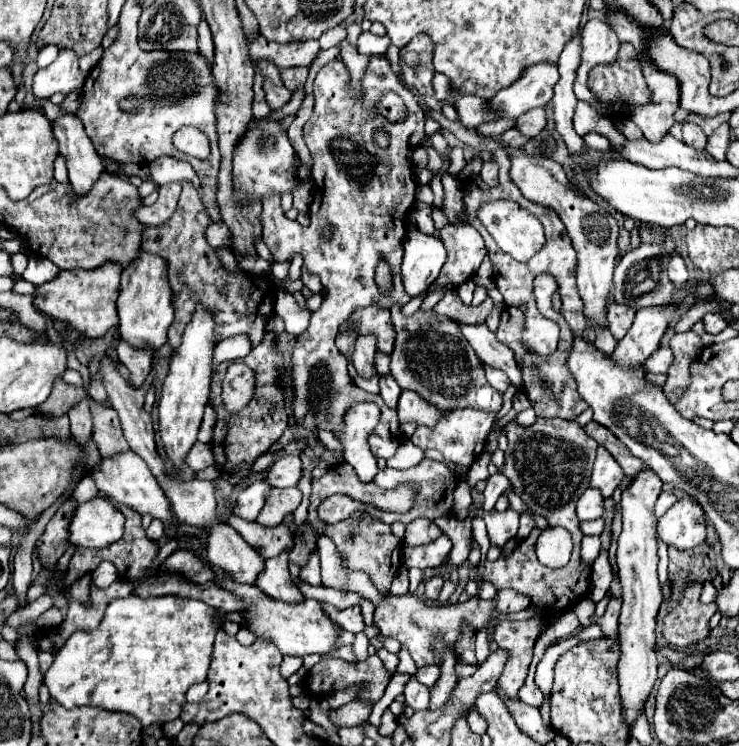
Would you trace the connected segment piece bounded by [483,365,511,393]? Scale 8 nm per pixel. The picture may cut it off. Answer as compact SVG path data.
M483 365L483 369L485 369L485 375L487 375L487 381L489 381L499 393L505 393L507 387L509 387L509 383L511 383L511 381L507 381L507 375L505 375L503 371L499 371L499 369L491 369L489 365Z

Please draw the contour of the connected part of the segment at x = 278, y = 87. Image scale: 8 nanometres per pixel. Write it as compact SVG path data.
M261 59L261 61L255 61L255 67L263 75L265 101L271 105L271 109L281 109L291 99L291 91L287 91L287 87L283 85L277 65L271 63L271 61Z

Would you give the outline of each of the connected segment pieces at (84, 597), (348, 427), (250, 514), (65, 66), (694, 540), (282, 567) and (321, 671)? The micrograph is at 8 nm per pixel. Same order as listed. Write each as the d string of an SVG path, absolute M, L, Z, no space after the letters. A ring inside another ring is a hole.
M87 573L87 575L83 575L81 579L77 579L77 581L73 581L73 585L69 587L69 595L75 599L75 601L79 601L79 603L83 603L83 601L89 601L89 585L91 585L91 575Z
M357 403L345 415L343 431L339 433L345 445L345 461L355 469L357 479L373 479L377 461L367 447L367 437L379 423L379 407L373 403Z
M257 479L253 485L249 485L237 495L233 503L235 513L239 513L239 517L243 517L245 521L255 521L259 515L259 509L265 505L265 495L269 491L271 487L263 479Z
M63 49L59 57L45 69L39 69L33 79L33 95L49 99L55 93L71 93L83 85L85 77L79 71L79 57L71 49Z
M685 495L657 521L657 539L677 549L693 549L705 543L705 521L697 501Z
M281 553L279 557L267 559L263 573L259 573L257 577L257 587L263 589L263 593L267 593L271 599L295 605L299 601L305 601L305 597L301 595L301 591L289 575L287 559L289 553Z
M371 655L367 657L365 661L357 663L357 665L349 665L347 661L343 659L337 659L337 657L331 657L331 659L321 659L307 675L305 679L305 689L309 691L309 695L331 695L333 691L341 691L341 689L347 689L347 687L359 687L359 693L357 693L357 699L359 701L365 701L365 703L377 703L387 685L391 681L391 673L385 669L383 661L377 657L377 655Z

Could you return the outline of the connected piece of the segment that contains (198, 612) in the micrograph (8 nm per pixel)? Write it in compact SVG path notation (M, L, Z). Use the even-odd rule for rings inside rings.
M131 595L127 599L113 599L105 609L103 621L93 631L75 631L59 653L55 653L51 667L45 671L43 683L47 685L51 699L65 709L91 705L135 715L143 727L149 727L151 723L163 725L179 717L187 689L207 679L217 629L217 613L195 599L181 599L175 595L151 599Z

